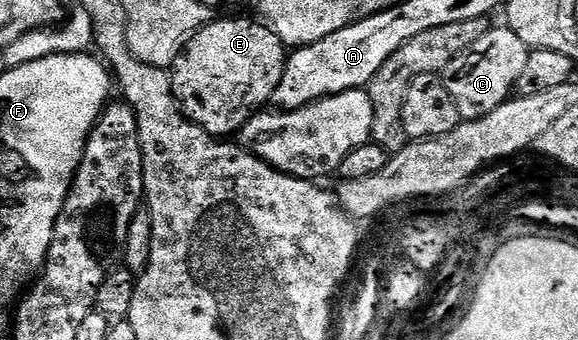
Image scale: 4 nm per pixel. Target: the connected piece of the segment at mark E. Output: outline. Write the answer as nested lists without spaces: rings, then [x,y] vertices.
[[[213,18],[211,23],[190,36],[170,68],[172,92],[178,101],[180,112],[211,135],[232,137],[240,132],[252,120],[253,115],[272,103],[272,94],[276,92],[278,81],[282,81],[284,76],[284,42],[269,27],[265,27],[263,22],[253,19]]]

